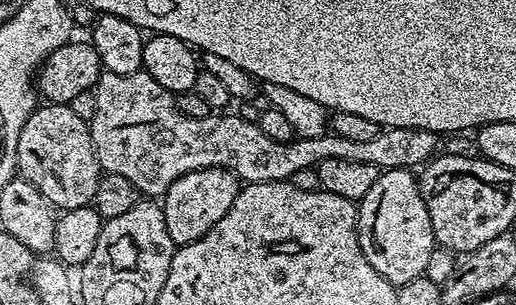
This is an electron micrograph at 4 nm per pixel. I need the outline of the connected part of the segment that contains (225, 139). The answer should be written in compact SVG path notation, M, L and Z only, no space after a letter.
M102 71L101 77L97 79L95 89L95 118L88 121L89 133L93 139L95 146L95 154L98 162L101 163L101 171L105 174L119 174L119 178L127 178L127 182L131 182L137 188L138 193L145 198L161 198L164 197L165 191L171 186L171 182L175 182L179 178L183 178L183 174L191 174L195 170L203 170L204 168L228 168L238 181L248 182L250 184L262 184L263 182L275 182L283 180L288 182L291 174L295 174L295 170L303 170L304 168L316 168L319 162L323 162L327 158L348 158L350 162L371 162L371 166L380 168L407 168L417 170L426 162L434 159L435 153L438 151L437 140L438 133L431 130L423 130L422 128L412 128L411 126L395 126L394 128L382 128L377 137L368 139L367 142L353 142L348 138L339 138L332 134L320 136L320 138L292 138L284 144L281 140L276 140L273 136L268 136L263 129L257 124L252 124L249 120L244 120L241 116L225 116L229 114L210 114L207 118L187 118L187 114L183 114L177 105L177 98L174 93L163 90L163 86L159 86L159 82L155 82L155 78L151 78L145 71L139 71L135 74L111 74Z

